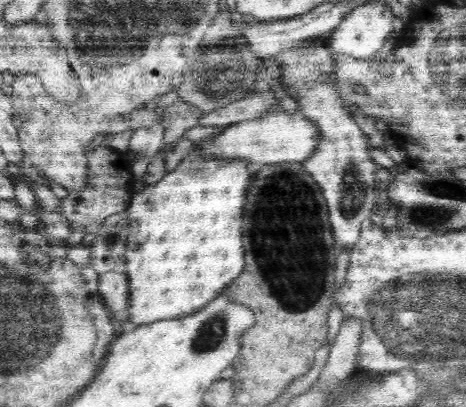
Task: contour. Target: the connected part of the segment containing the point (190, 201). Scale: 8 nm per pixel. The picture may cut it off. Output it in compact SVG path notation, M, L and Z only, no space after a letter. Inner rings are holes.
M195 147L190 154L158 182L157 184L146 186L146 188L140 192L134 192L128 205L127 211L129 220L129 239L127 242L127 249L125 252L125 269L124 273L128 277L128 290L129 290L129 307L125 318L120 318L120 322L132 322L132 324L148 325L152 322L158 322L158 320L168 320L174 318L184 318L188 314L194 314L196 310L204 308L208 302L212 302L244 270L244 248L242 248L242 206L246 202L246 188L250 184L250 178L252 178L252 172L248 172L248 166L250 162L245 160L220 160L219 158L208 158L204 156L197 147Z

